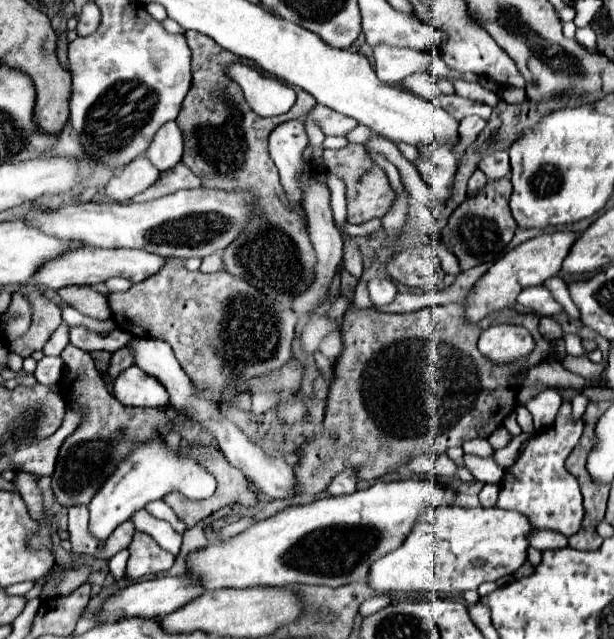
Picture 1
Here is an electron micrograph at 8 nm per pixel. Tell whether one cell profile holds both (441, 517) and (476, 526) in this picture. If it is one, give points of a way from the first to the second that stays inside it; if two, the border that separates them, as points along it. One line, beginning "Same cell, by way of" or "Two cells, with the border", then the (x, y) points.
Same cell, by way of (458, 522)

